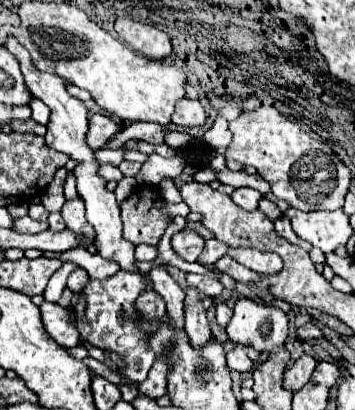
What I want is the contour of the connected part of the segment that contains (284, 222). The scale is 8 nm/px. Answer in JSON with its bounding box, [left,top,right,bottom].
[274,215,312,252]

